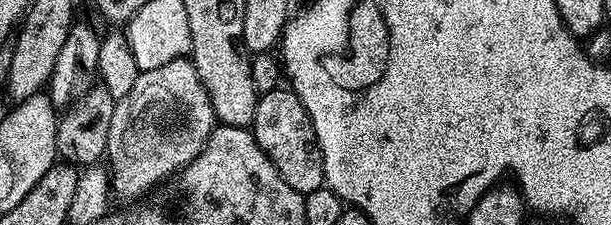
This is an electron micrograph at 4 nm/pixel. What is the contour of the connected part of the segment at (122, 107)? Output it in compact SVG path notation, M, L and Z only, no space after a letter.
M189 58L173 59L168 61L168 65L160 65L160 69L139 71L136 85L132 85L132 93L115 102L112 125L108 125L108 145L104 159L110 172L113 198L123 199L128 203L126 205L133 204L138 201L133 199L148 194L157 183L164 182L169 175L177 176L183 167L188 166L205 149L215 126L212 101Z

